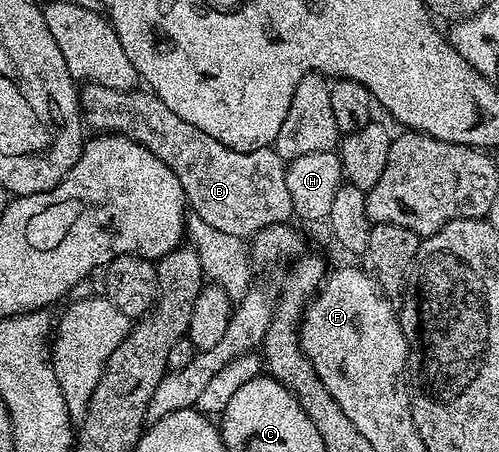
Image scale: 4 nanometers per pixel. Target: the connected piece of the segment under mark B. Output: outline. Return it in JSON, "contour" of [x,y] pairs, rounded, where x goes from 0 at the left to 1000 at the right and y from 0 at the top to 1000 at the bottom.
{"contour":[[[170,186],[158,204],[158,228],[166,250],[166,265],[202,296],[240,296],[279,314],[303,341],[317,345],[359,394],[359,412],[371,423],[371,449],[407,491],[431,500],[431,509],[447,509],[447,518],[471,518],[485,527],[503,527],[513,513],[535,500],[569,496],[587,478],[583,429],[575,420],[573,356],[559,350],[545,325],[481,336],[447,323],[423,296],[407,296],[383,270],[367,270],[351,243],[335,243],[331,228],[297,199],[267,199],[240,204],[214,190]]]}

